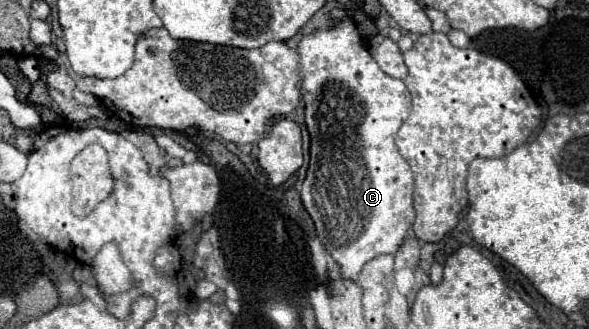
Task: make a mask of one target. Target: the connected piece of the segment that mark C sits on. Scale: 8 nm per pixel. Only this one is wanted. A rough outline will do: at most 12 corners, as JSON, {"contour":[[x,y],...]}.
{"contour":[[353,21],[299,43],[301,199],[347,279],[395,253],[411,113]]}

